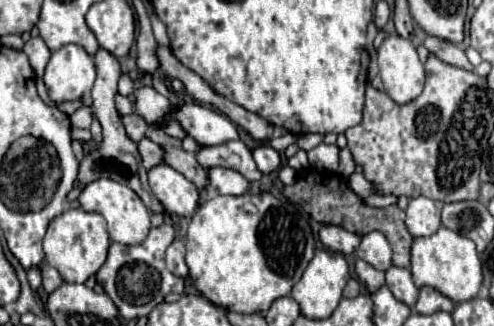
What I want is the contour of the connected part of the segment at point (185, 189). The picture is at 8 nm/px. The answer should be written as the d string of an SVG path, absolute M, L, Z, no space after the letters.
M160 164L148 172L148 182L154 196L162 202L166 212L190 218L198 210L200 194L196 186L178 174L168 164Z

